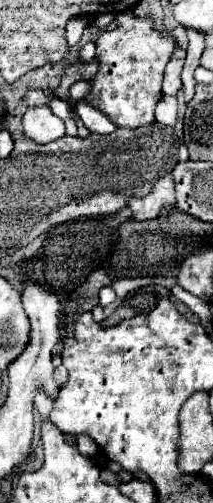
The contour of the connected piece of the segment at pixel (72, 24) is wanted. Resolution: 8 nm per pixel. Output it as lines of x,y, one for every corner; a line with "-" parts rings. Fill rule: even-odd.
79,17
79,19
71,19
67,23
67,43
69,45
77,45
81,35
83,35
83,29
87,27
87,19

